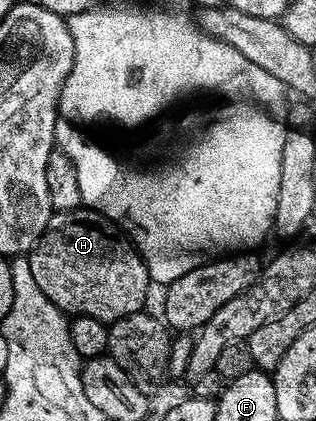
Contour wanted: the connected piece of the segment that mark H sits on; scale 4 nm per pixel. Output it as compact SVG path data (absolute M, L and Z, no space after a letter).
M78 209L56 212L50 217L47 229L37 246L28 252L27 258L37 290L45 294L46 299L50 299L54 307L66 316L86 315L108 325L117 319L134 315L146 306L145 294L151 288L151 280L140 251L129 242L125 232L116 223L104 219L97 211Z

